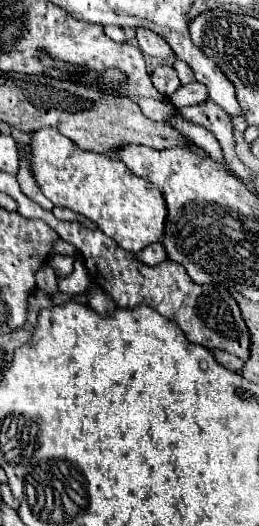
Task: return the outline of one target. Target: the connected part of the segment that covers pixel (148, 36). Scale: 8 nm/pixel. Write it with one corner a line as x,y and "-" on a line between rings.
137,29
137,41
139,41
139,49
151,57
157,59
173,57
173,51
167,45
167,41
149,29

